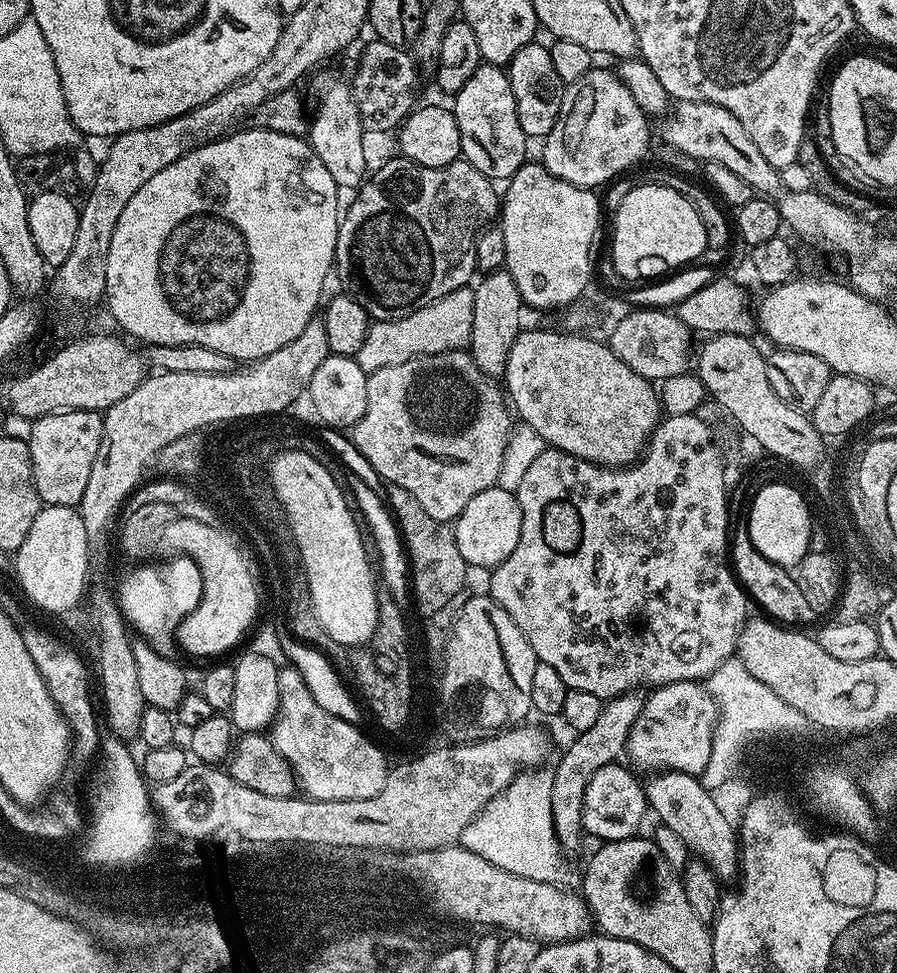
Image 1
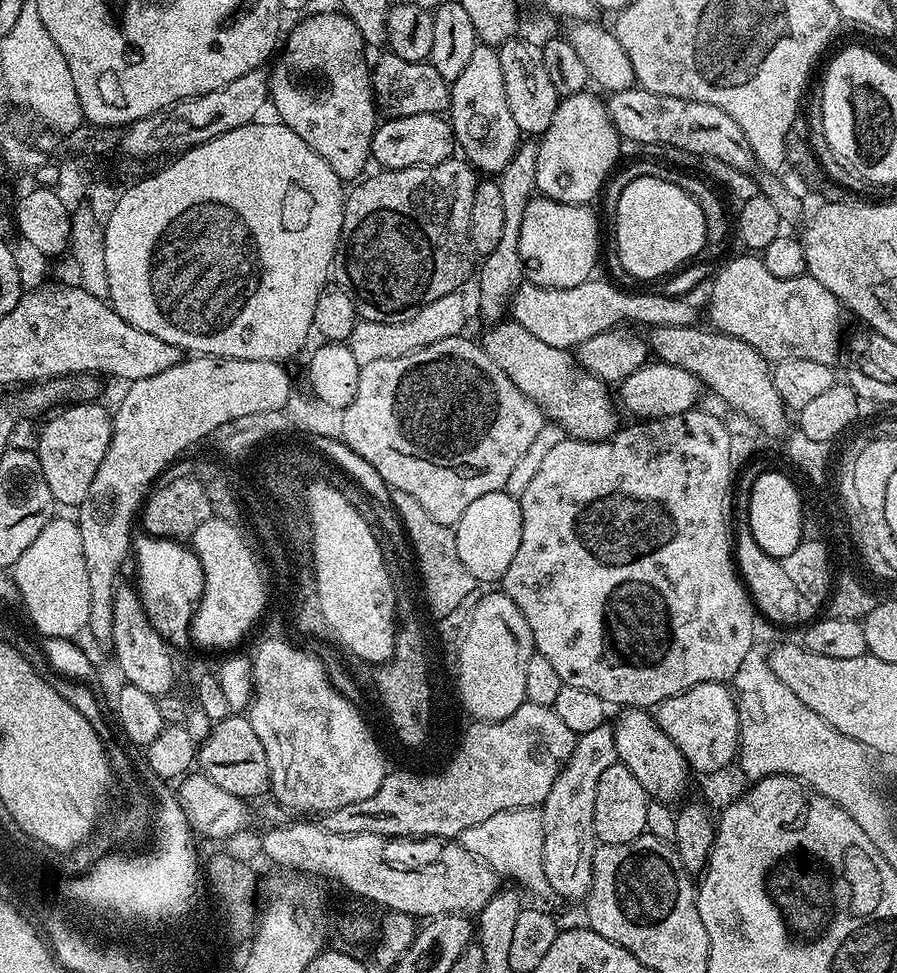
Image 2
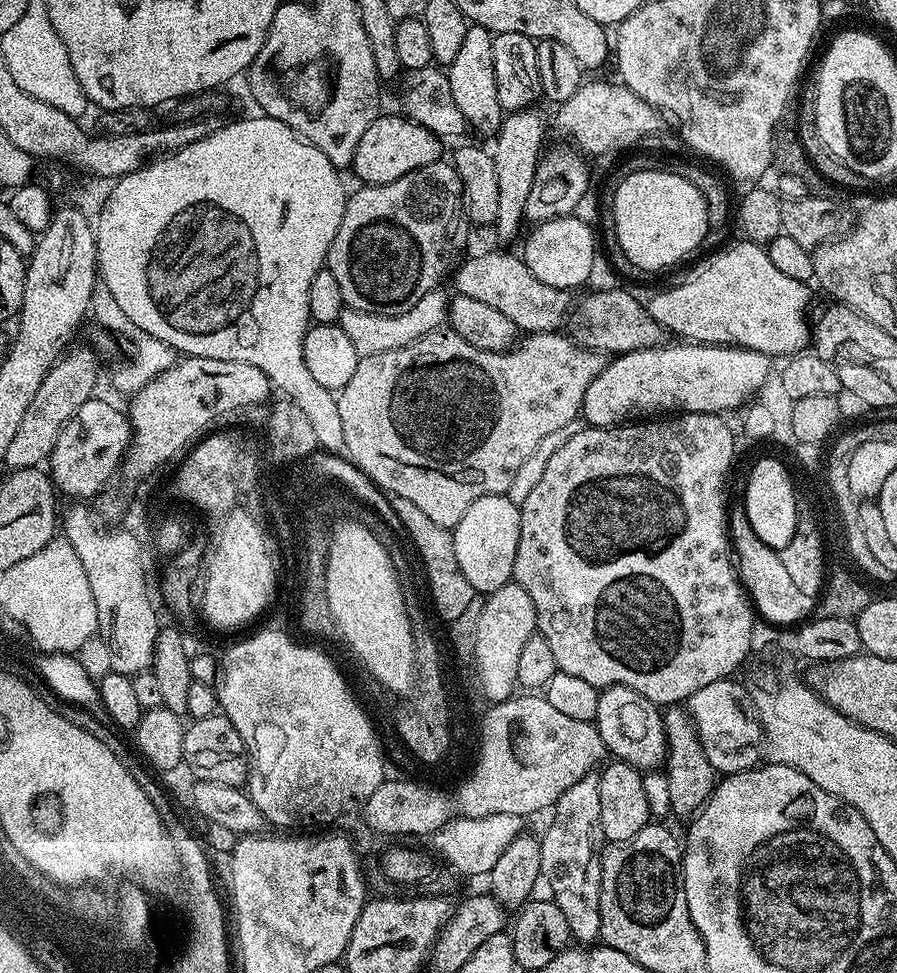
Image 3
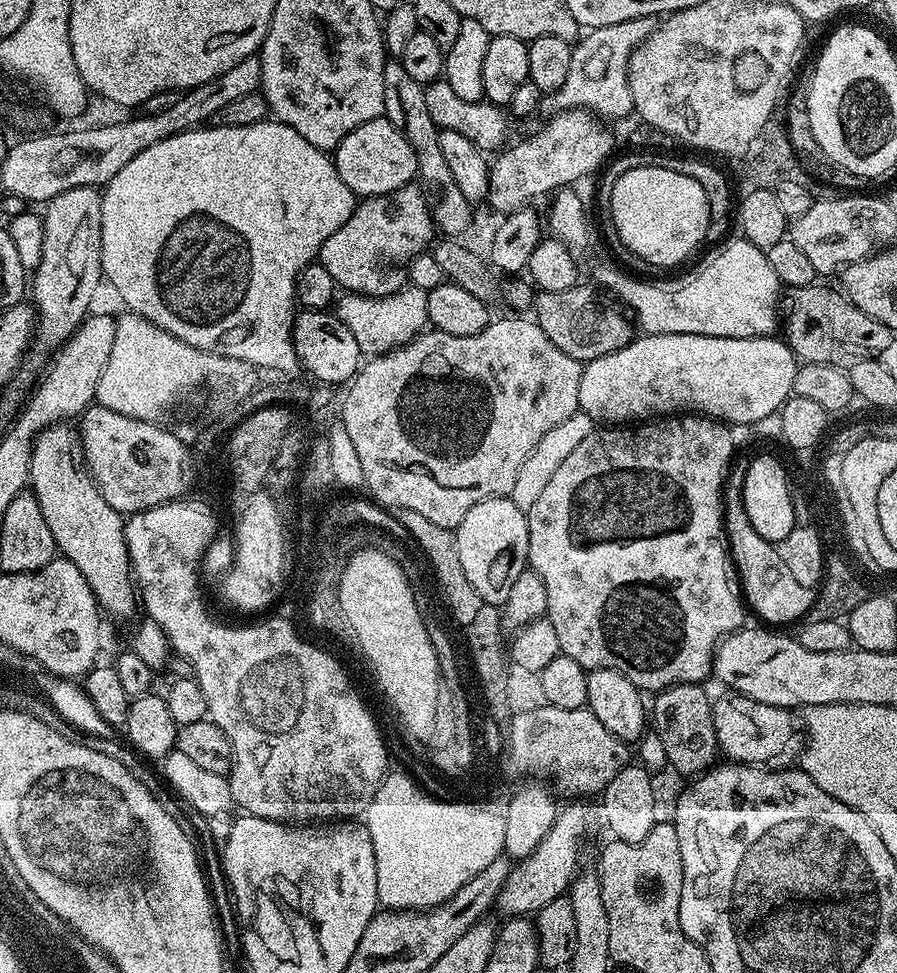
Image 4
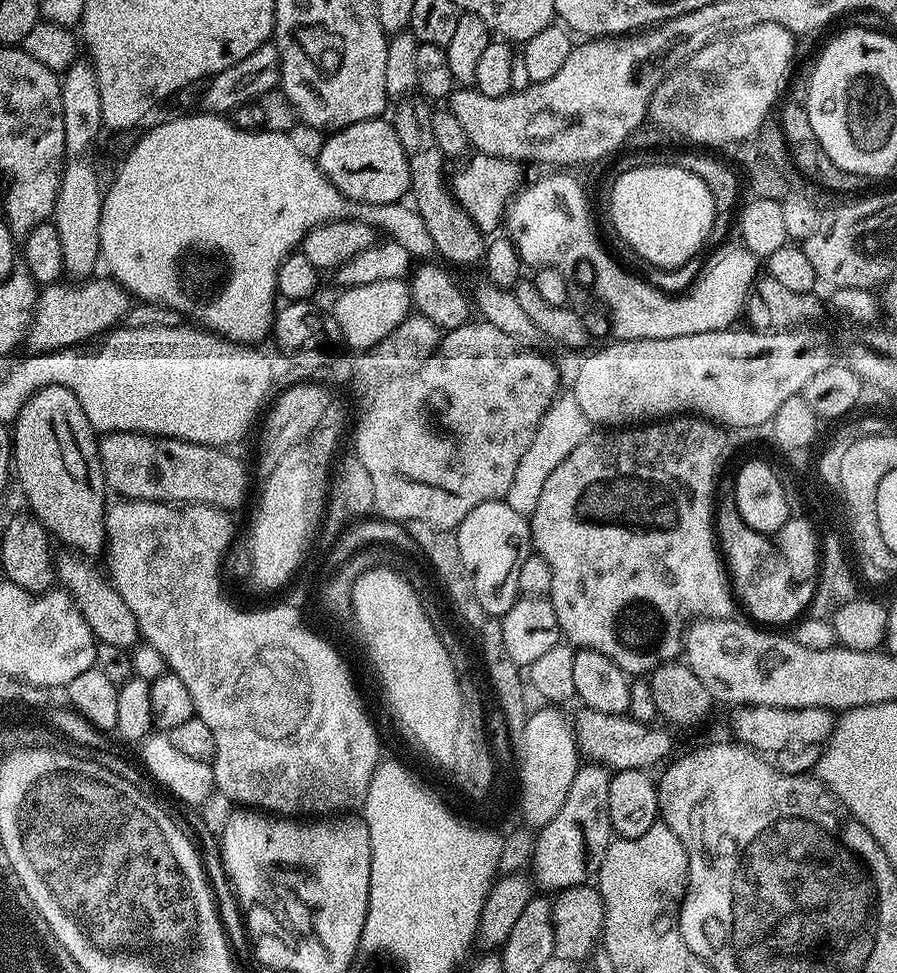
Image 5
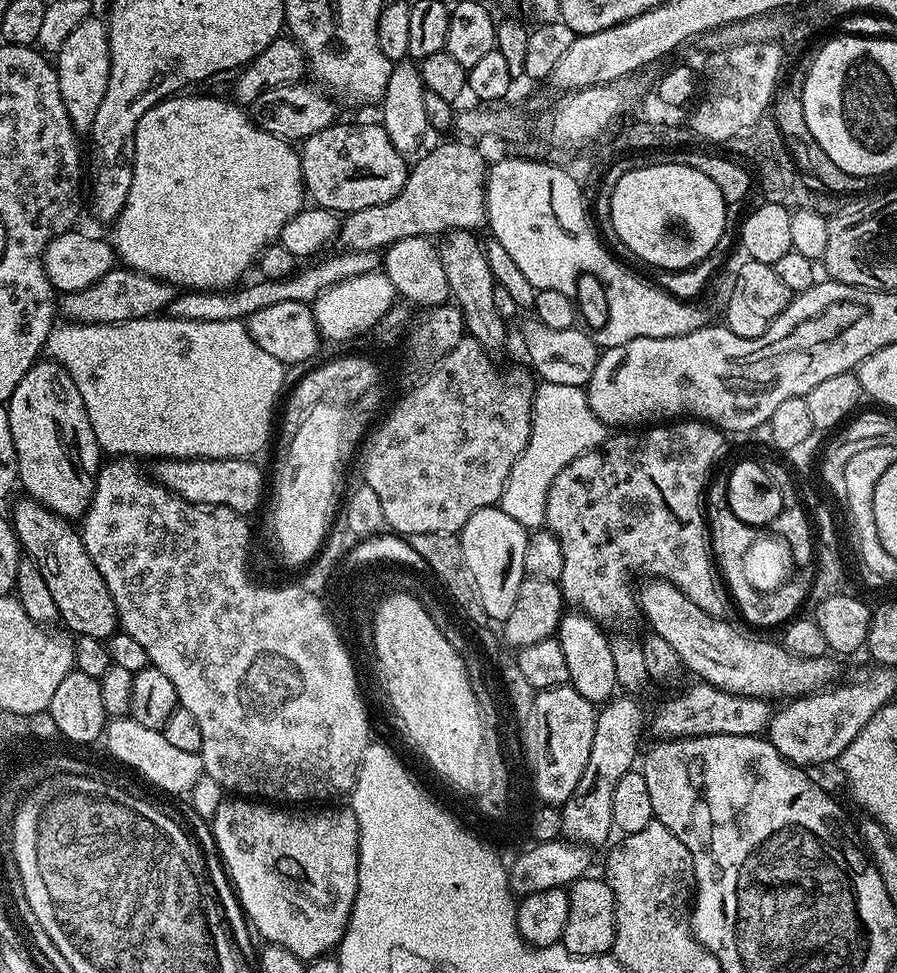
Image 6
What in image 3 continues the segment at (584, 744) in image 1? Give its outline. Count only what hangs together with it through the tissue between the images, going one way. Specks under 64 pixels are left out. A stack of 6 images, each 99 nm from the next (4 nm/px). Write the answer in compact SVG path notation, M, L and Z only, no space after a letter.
M583 776L550 809L552 828L539 837L540 875L546 881L550 898L562 910L572 940L580 946L592 946L602 930L602 866L600 853L606 843L602 834L602 805L598 799L600 777Z

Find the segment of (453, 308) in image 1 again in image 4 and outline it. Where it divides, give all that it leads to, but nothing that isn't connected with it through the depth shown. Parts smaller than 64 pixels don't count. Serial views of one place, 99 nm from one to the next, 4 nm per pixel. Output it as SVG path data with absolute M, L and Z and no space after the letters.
M405 286L393 296L344 294L339 300L334 308L335 315L344 321L346 330L354 334L354 342L358 342L361 353L368 358L408 344L429 327L428 293L420 288Z

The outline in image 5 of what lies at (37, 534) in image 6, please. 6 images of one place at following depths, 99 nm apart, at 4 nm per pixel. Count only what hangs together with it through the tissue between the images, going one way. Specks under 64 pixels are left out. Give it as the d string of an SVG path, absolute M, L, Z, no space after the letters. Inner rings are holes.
M64 550L64 553L55 557L56 578L62 585L63 591L72 595L72 600L78 606L82 618L86 618L86 626L96 636L100 644L110 646L122 646L126 649L136 647L141 639L140 627L130 614L130 606L122 602L122 594L118 594L116 587L112 585L111 579L107 575L96 573L96 568L91 559L85 558L75 551ZM64 583L64 584L63 584Z

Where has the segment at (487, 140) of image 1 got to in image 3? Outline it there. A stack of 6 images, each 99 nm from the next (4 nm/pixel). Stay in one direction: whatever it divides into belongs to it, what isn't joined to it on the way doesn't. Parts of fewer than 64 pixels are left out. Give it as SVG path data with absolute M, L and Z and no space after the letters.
M469 23L466 30L466 39L458 49L454 62L447 65L450 94L454 94L454 103L458 110L462 110L462 118L469 129L488 138L495 137L500 131L500 124L506 113L498 102L498 86L494 82L494 46L493 33L480 24Z

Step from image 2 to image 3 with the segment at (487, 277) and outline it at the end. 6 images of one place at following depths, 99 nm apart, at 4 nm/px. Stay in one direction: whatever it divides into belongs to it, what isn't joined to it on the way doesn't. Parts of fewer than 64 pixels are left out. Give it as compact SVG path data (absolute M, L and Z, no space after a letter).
M539 107L524 108L521 112L510 112L500 124L500 131L494 137L490 151L494 158L494 170L498 174L498 218L494 231L504 240L512 240L525 223L526 197L530 186L534 186L534 174L540 164L544 146L544 116Z

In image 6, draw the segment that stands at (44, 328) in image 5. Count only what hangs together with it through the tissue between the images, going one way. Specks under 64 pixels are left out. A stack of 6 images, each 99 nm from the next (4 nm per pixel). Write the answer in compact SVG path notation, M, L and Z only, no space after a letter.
M117 266L98 281L94 286L90 286L81 292L70 292L63 297L62 312L69 321L82 324L121 324L123 320L147 320L161 315L178 295L175 284L167 284L165 280L154 278L150 274L135 272L127 266Z

